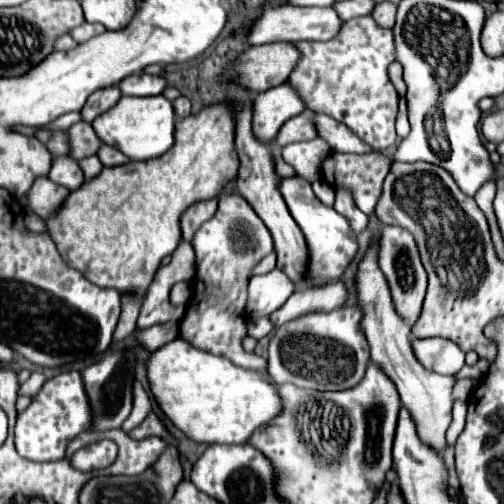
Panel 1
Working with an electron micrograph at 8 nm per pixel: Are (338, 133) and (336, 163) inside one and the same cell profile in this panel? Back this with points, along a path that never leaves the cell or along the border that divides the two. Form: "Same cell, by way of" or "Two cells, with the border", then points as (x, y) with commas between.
Two cells, with the border (332, 151), (338, 153), (353, 153), (360, 155), (368, 154), (372, 151)

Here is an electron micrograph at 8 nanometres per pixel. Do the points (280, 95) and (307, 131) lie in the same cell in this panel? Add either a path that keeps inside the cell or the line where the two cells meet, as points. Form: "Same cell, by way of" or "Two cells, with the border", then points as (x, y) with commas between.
Two cells, with the border (273, 142), (279, 130), (289, 118), (298, 116), (307, 109)

